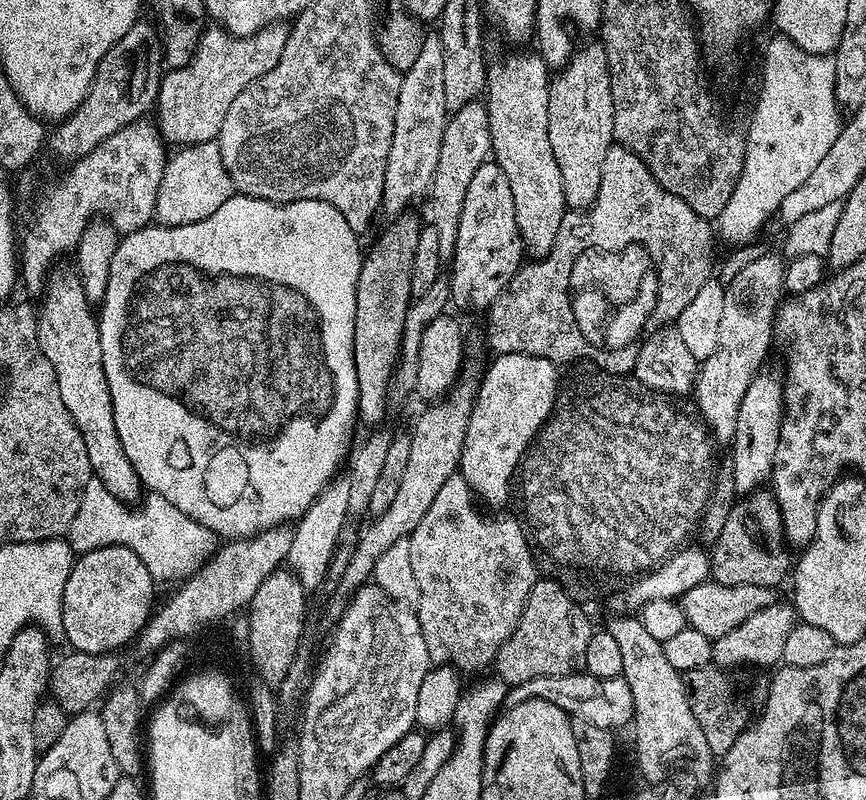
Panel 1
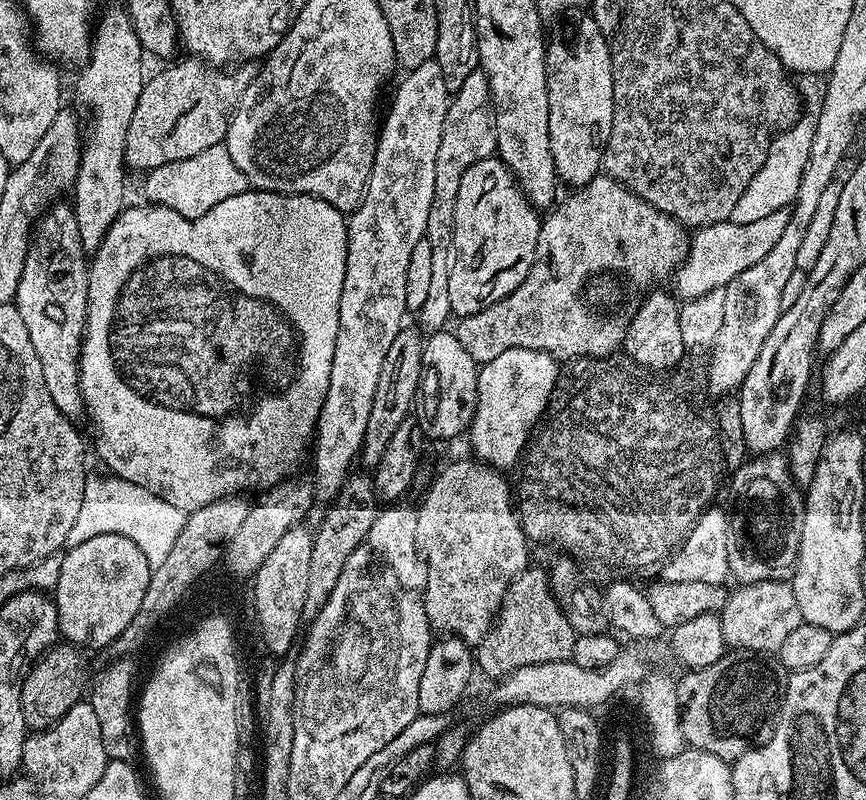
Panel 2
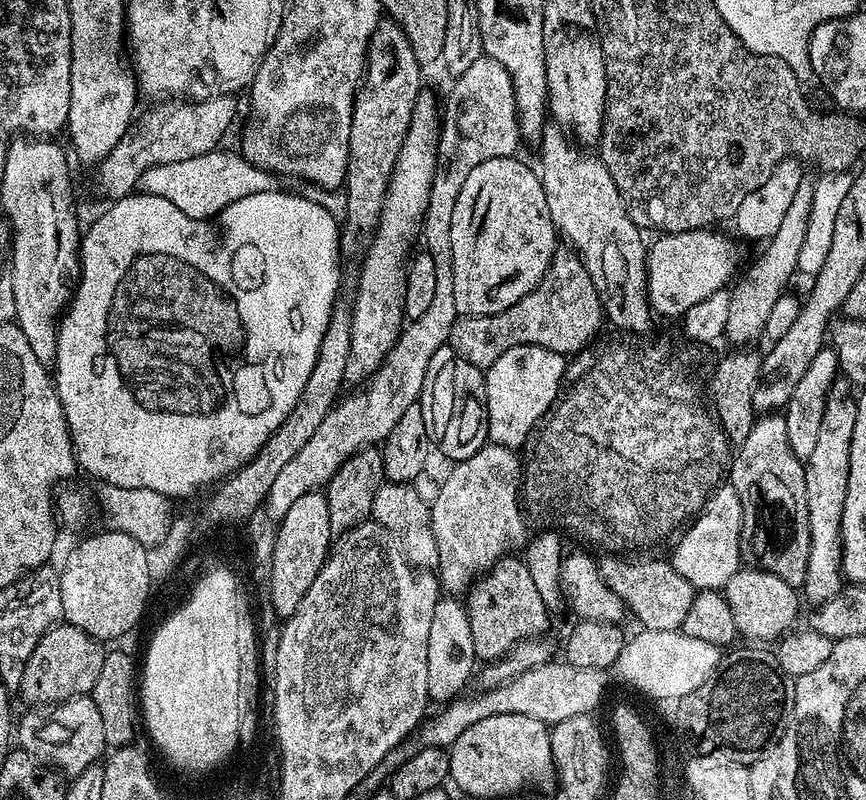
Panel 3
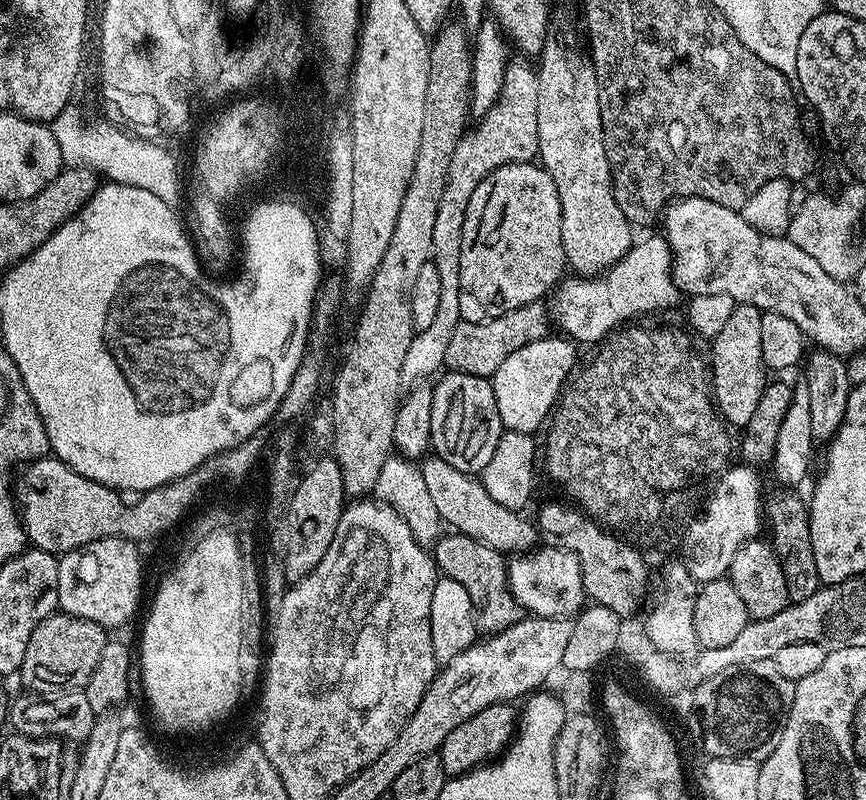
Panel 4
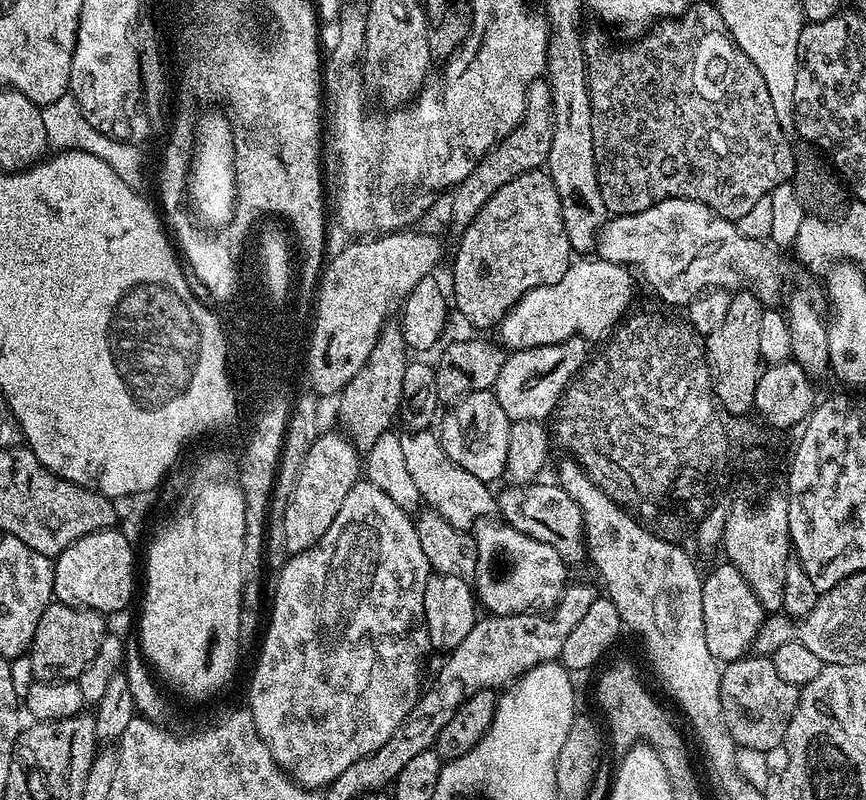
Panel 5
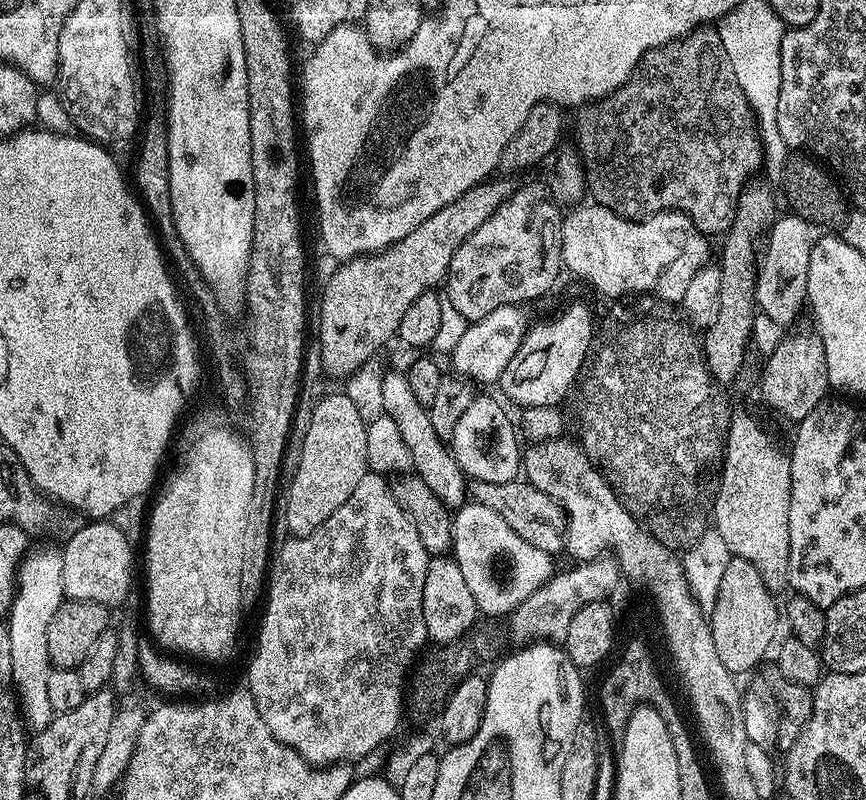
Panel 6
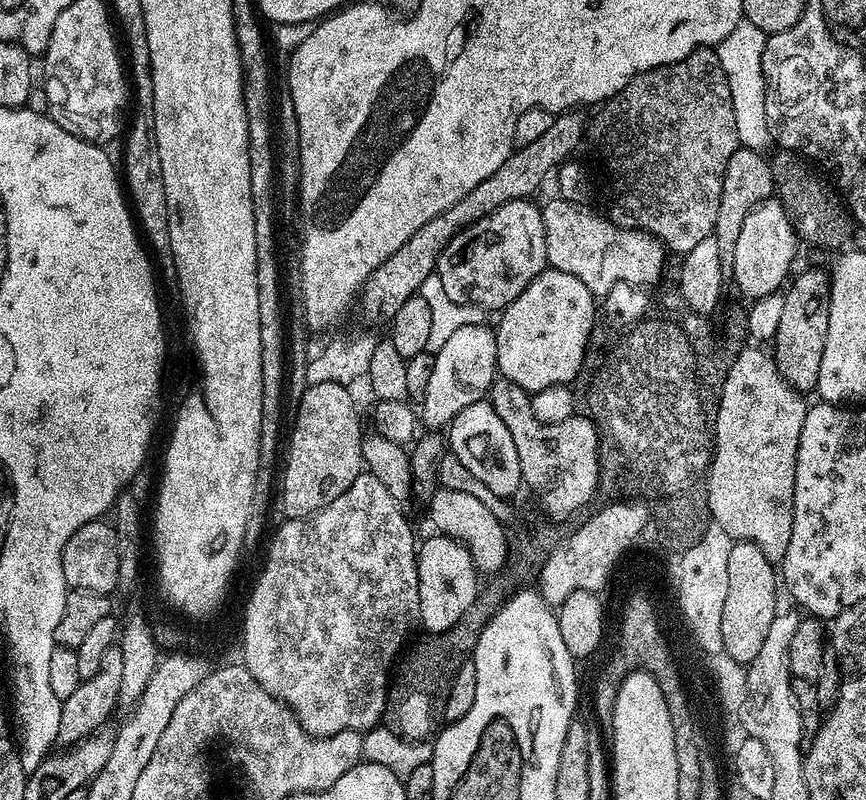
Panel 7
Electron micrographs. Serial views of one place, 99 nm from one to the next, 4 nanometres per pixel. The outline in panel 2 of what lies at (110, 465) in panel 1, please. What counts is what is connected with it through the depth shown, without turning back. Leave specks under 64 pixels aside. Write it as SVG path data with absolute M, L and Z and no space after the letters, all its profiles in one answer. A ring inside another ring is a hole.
M53 203L35 225L14 303L18 314L22 314L22 322L26 322L34 354L42 362L46 390L50 390L54 406L73 422L79 421L79 416L83 417L86 412L80 389L80 348L84 345L84 327L88 324L89 267L90 260L78 238L78 218L74 218L71 203Z

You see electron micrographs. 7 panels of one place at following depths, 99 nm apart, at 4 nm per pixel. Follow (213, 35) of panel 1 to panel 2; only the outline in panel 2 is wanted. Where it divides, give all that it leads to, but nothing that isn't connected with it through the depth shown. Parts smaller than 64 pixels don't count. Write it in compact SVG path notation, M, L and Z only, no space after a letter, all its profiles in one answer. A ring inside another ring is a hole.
M199 58L187 59L181 64L172 62L161 67L164 69L157 76L149 75L144 81L138 106L134 106L134 118L130 118L130 126L126 130L124 147L125 165L137 164L142 170L141 173L147 174L153 168L166 166L168 162L182 162L184 158L194 158L196 154L202 154L202 150L210 150L210 146L223 144L228 124L232 121L232 113L236 111L236 103L258 71L257 65L252 62L241 63L235 70L221 70Z

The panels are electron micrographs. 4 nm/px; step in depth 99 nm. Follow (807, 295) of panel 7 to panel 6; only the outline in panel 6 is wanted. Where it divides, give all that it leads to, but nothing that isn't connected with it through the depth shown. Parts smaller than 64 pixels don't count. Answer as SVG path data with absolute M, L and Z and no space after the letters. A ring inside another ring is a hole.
M796 332L785 335L778 350L774 350L763 361L764 377L758 380L758 392L780 416L791 422L806 418L829 395L828 371L826 370L826 350L819 335L808 332Z

